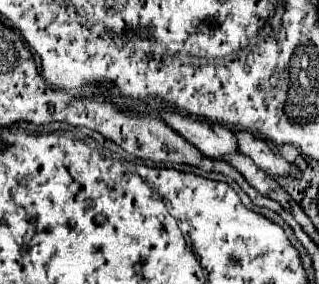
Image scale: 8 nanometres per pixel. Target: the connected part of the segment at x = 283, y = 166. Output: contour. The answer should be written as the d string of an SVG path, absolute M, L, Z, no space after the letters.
M233 131L235 139L239 139L239 153L247 155L253 159L253 163L263 169L267 175L271 177L279 177L279 175L295 175L299 177L301 171L285 161L279 153L279 147L271 141L259 139L255 135L251 135L249 131Z

